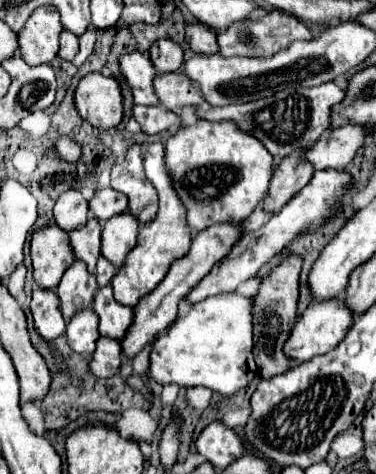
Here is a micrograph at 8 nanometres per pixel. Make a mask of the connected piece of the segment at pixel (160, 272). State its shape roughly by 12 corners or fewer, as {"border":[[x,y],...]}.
{"border":[[164,145],[144,149],[160,209],[112,279],[134,307],[188,253],[186,209],[164,167]]}

